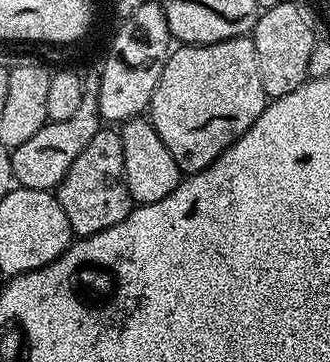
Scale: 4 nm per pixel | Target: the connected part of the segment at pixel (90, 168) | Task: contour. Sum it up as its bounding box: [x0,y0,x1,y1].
[57,129,133,238]

